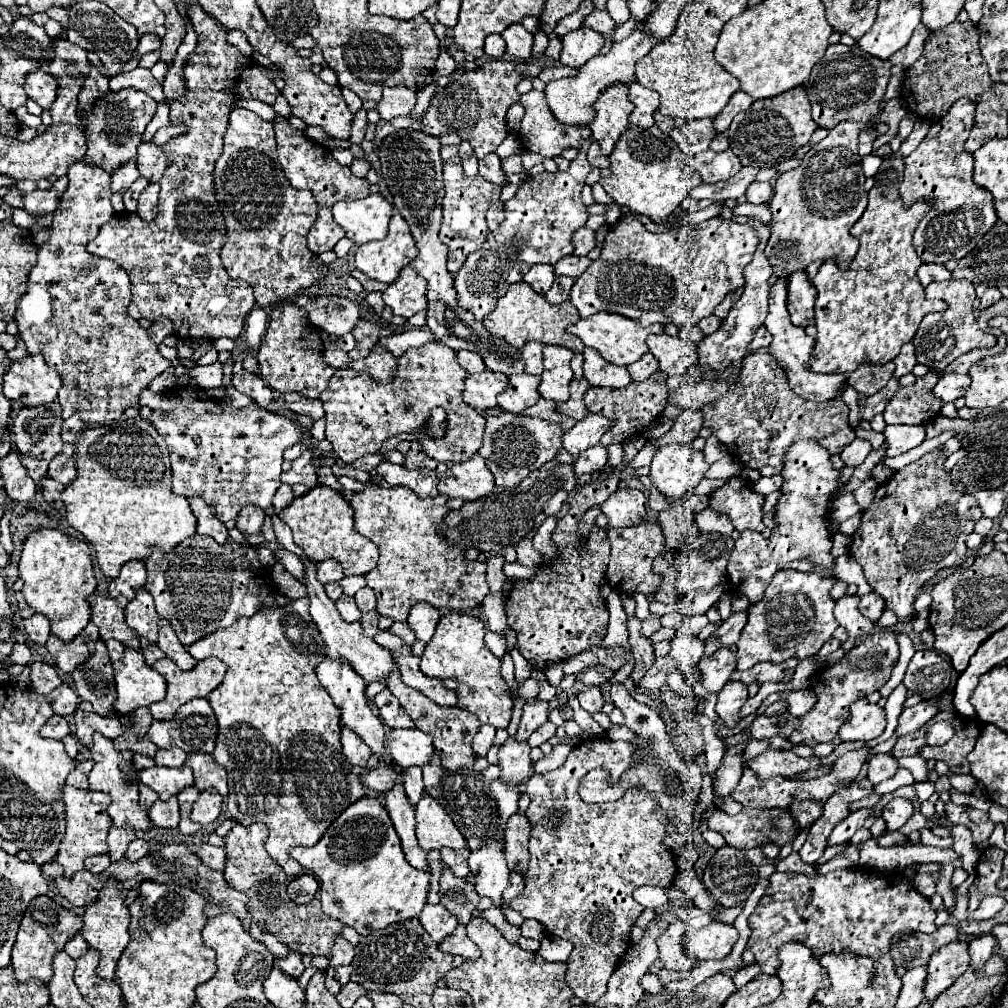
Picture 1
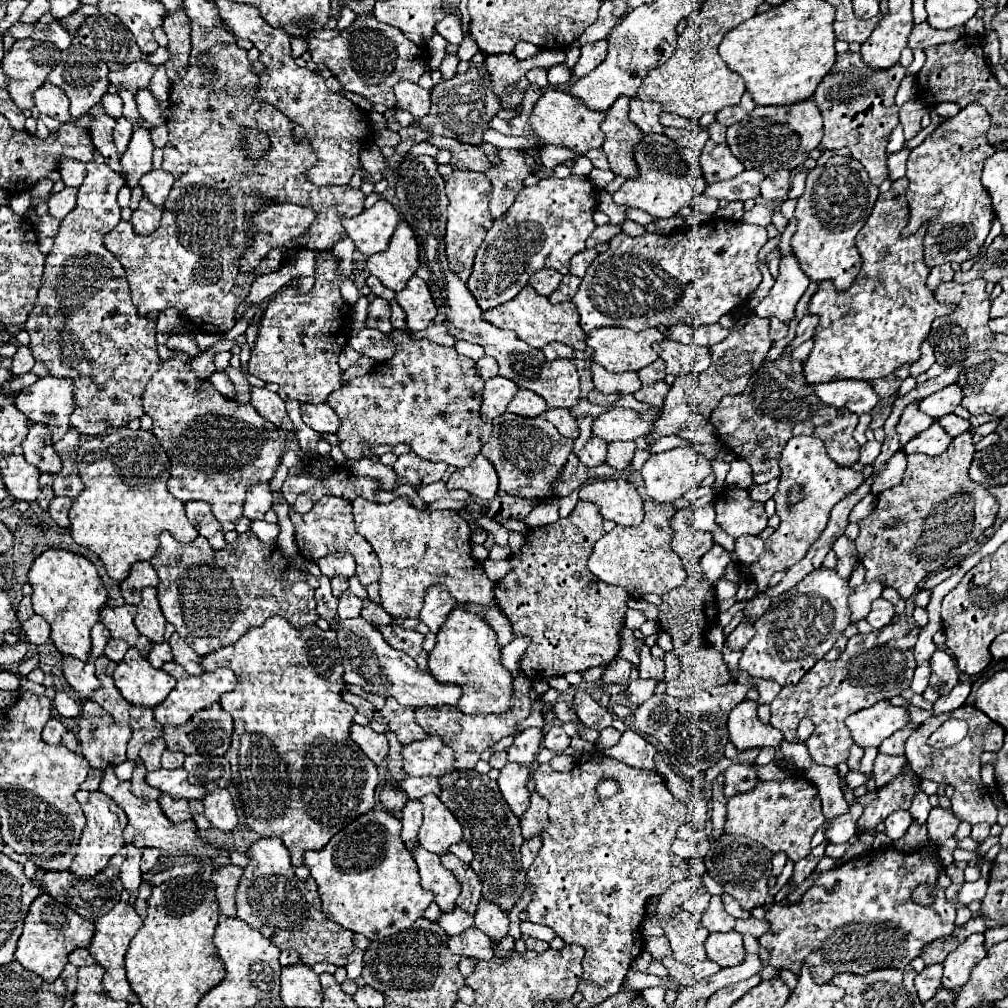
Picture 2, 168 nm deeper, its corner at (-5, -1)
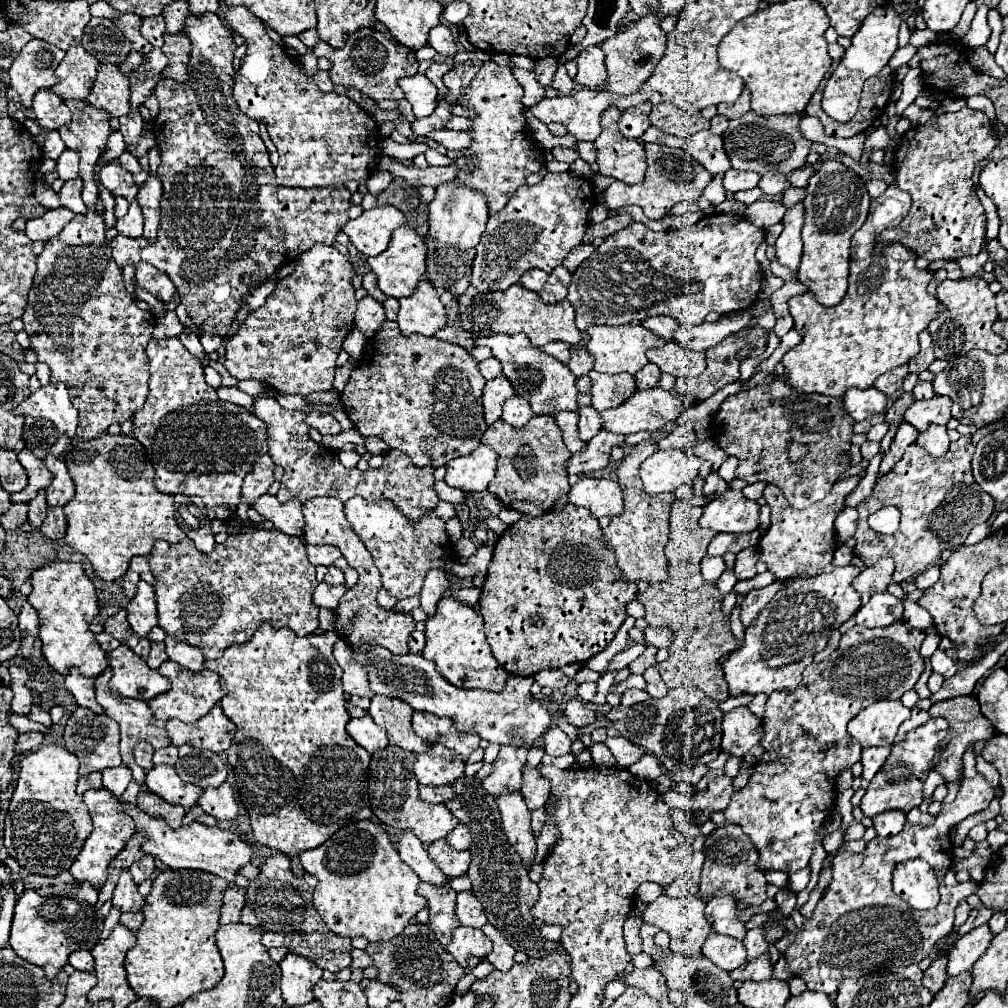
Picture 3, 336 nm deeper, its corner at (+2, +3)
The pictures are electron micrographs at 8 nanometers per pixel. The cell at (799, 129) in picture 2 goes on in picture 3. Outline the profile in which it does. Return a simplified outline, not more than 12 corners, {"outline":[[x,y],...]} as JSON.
{"outline":[[803,114],[729,120],[735,170],[789,174],[807,162]]}

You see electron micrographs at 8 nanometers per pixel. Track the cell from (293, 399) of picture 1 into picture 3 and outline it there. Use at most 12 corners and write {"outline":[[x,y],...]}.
{"outline":[[311,410],[307,426],[321,434],[339,434],[339,422],[331,414]]}

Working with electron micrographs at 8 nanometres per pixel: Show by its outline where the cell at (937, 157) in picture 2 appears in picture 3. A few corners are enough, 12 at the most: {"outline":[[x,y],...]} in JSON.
{"outline":[[971,108],[895,150],[911,210],[879,242],[919,258],[979,254],[973,170],[997,146]]}

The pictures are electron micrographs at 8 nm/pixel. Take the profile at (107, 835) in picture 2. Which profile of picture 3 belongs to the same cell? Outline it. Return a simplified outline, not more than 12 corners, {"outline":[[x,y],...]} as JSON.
{"outline":[[87,790],[93,820],[69,872],[101,888],[135,834],[109,790]]}

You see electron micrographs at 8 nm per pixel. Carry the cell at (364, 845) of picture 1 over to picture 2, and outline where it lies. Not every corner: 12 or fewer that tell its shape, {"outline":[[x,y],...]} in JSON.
{"outline":[[370,810],[306,852],[324,914],[380,940],[432,902],[400,820]]}

